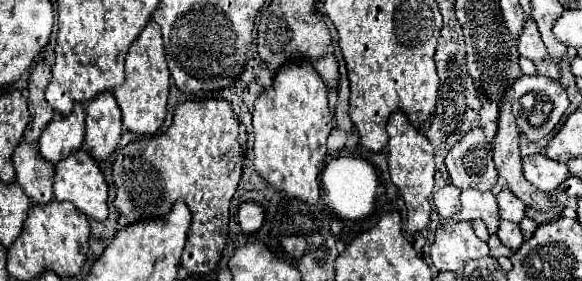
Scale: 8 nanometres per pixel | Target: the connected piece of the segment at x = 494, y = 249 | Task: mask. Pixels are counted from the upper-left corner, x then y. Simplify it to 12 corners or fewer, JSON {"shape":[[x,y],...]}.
{"shape":[[496,234],[488,240],[489,255],[495,259],[510,257],[513,252]]}

